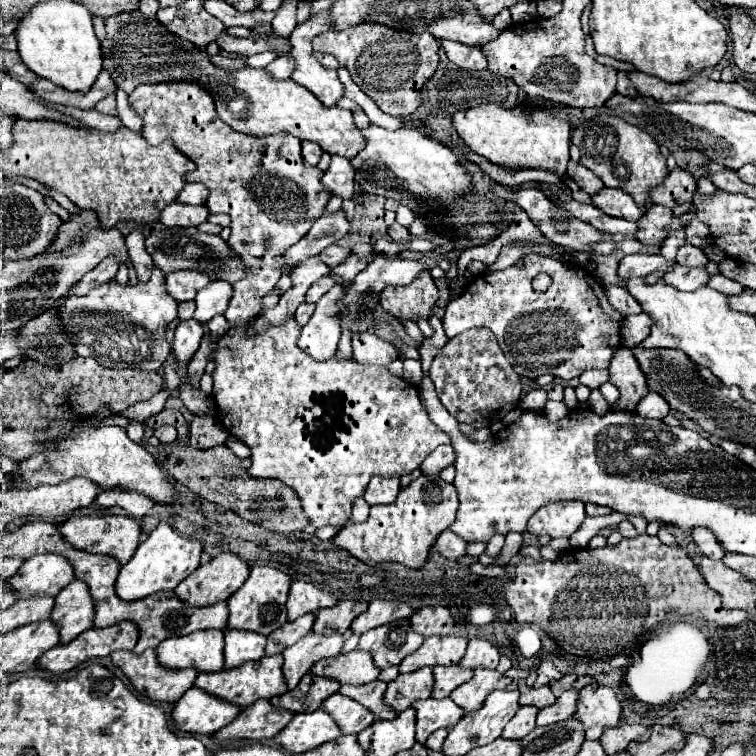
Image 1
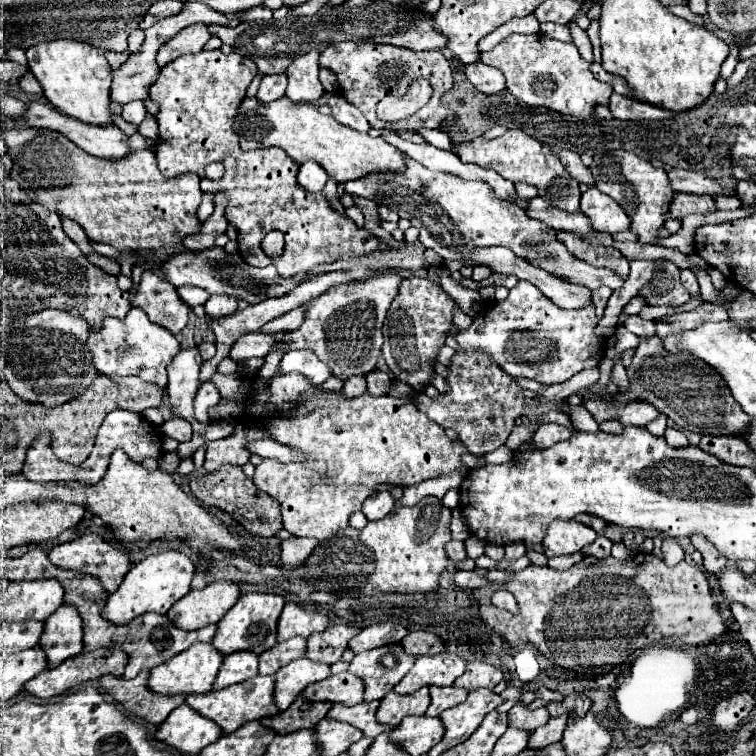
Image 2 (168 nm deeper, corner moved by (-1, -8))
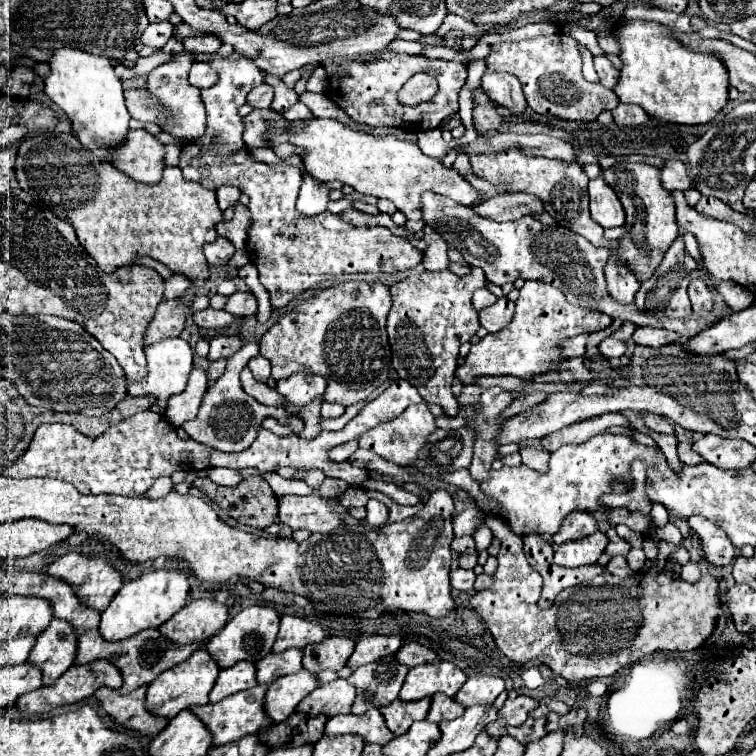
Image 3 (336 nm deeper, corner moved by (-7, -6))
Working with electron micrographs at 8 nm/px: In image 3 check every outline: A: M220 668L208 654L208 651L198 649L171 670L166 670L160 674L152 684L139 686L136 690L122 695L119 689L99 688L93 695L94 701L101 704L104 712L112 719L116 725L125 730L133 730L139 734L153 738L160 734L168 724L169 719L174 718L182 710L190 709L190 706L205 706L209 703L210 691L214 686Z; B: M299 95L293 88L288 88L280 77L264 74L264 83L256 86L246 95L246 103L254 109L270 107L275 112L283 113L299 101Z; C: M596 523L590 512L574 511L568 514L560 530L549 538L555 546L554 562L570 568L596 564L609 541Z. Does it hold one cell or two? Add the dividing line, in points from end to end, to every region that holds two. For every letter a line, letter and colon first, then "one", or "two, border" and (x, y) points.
A: two, border (147, 686), (144, 706), (155, 715), (168, 719)
B: two, border (264, 83), (270, 84), (273, 87), (273, 97), (269, 103), (270, 106)
C: two, border (598, 531), (596, 530), (578, 540), (565, 541), (555, 547)

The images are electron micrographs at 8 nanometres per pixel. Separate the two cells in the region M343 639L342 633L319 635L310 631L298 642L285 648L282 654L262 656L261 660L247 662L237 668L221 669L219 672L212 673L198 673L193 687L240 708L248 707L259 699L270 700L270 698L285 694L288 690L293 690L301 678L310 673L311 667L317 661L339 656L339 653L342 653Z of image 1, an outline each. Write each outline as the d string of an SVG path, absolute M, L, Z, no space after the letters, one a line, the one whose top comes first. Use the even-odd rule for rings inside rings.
M310 631L283 651L283 677L288 690L293 690L317 661L336 658L342 653L342 633L319 635Z
M283 655L262 656L261 660L247 662L241 667L232 669L221 669L219 672L198 673L193 687L208 692L215 698L225 700L240 708L248 707L259 699L270 700L270 698L281 696L288 691L283 677Z

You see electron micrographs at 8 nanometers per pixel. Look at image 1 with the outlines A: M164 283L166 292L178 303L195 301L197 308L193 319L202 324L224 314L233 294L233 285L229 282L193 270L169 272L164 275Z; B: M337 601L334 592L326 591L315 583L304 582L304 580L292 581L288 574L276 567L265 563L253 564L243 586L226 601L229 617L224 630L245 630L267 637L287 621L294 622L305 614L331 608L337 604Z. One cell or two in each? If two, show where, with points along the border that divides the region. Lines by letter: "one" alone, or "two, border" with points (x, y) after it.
A: two, border (214, 280), (207, 283), (195, 295), (195, 300)
B: two, border (292, 581), (284, 604), (288, 620)

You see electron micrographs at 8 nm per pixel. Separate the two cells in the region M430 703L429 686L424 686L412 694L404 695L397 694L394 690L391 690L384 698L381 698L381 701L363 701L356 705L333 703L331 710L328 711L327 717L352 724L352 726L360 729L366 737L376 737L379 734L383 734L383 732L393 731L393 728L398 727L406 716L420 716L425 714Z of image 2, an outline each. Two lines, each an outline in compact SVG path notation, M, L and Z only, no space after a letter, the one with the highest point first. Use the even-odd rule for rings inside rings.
M429 686L404 695L391 690L384 698L381 698L376 718L381 724L388 724L388 726L396 728L406 716L425 714L430 703Z
M380 701L362 702L356 705L333 703L327 717L352 724L366 737L376 737L383 732L393 731L388 724L381 724L376 718Z

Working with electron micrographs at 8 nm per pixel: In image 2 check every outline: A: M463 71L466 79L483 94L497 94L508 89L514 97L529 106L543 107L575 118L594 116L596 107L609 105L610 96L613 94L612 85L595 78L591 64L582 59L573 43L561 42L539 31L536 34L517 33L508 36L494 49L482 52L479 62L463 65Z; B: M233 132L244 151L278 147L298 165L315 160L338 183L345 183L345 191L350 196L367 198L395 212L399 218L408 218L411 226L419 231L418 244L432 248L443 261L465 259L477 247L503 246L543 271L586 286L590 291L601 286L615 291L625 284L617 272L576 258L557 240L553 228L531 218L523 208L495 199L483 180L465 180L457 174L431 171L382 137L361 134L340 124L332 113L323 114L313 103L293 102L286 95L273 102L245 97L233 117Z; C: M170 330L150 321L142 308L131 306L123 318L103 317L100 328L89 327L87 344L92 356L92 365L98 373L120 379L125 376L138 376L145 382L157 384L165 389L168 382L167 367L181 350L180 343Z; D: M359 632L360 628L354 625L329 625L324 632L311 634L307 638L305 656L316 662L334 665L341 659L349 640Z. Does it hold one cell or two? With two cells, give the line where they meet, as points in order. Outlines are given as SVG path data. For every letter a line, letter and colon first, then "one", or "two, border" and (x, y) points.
A: two, border (480, 61), (495, 67), (501, 73), (505, 80), (505, 88)
B: two, border (403, 154), (404, 166), (400, 171), (371, 171), (344, 182)
C: one
D: one

